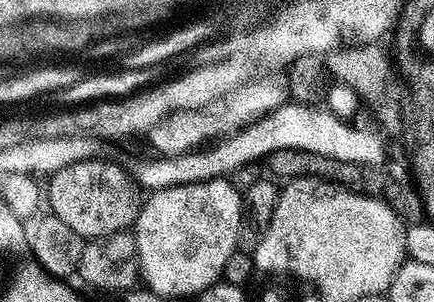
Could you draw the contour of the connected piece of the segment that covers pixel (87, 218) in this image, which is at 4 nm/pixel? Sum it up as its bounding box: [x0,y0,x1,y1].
[46,159,142,240]

